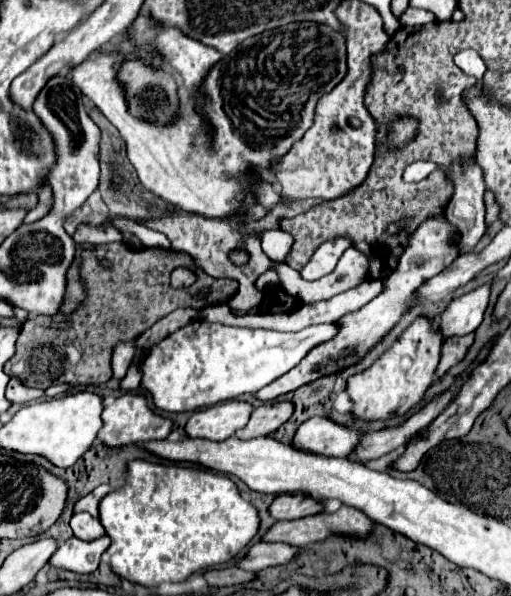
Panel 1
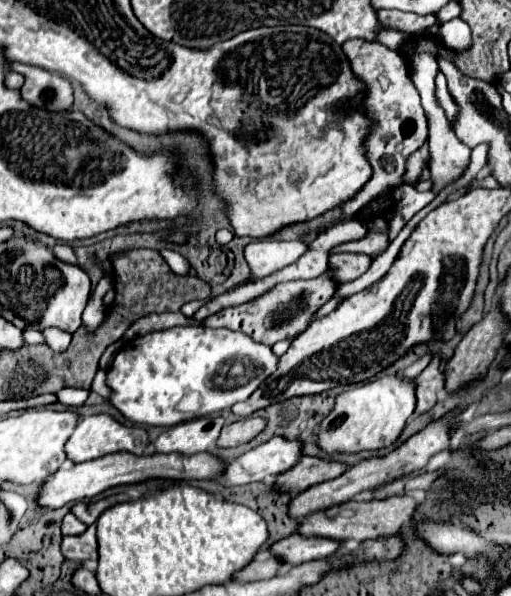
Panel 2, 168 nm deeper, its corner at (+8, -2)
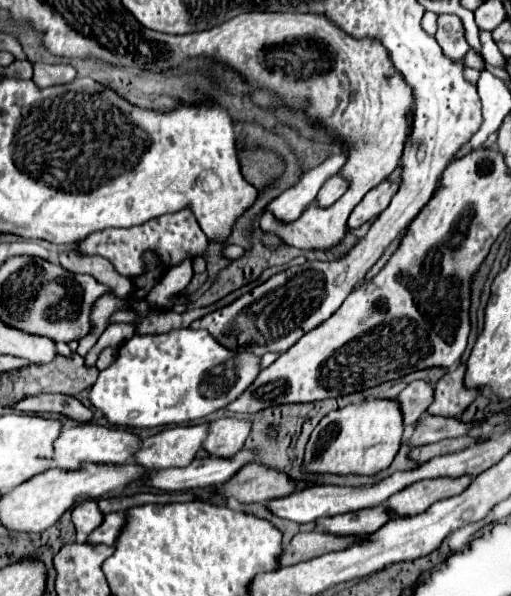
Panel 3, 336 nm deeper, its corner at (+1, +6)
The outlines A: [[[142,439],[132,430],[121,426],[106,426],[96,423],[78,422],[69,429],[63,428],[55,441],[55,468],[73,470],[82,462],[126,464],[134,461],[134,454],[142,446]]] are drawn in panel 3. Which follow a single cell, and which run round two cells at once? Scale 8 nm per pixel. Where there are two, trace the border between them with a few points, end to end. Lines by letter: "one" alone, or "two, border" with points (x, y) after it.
A: one

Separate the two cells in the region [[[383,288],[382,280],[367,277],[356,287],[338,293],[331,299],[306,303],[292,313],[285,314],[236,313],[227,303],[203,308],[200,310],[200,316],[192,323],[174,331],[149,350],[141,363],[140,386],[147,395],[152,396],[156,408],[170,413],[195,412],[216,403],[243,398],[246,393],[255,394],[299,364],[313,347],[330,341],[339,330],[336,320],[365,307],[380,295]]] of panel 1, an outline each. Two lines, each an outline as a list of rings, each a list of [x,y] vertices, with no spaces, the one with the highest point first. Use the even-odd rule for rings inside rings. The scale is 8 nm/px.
[[[367,277],[356,287],[352,289],[345,290],[344,293],[338,293],[334,295],[331,299],[321,300],[318,302],[306,303],[303,306],[297,308],[292,313],[285,314],[249,314],[246,313],[236,313],[234,309],[231,309],[227,303],[216,304],[216,306],[208,306],[200,310],[200,318],[205,318],[206,321],[220,323],[230,326],[242,326],[250,328],[263,328],[271,329],[275,331],[282,332],[297,332],[304,327],[309,327],[309,325],[319,324],[319,323],[333,323],[336,320],[341,319],[341,316],[350,314],[350,312],[357,312],[366,304],[369,304],[372,299],[378,297],[384,288],[384,283],[380,279],[371,279]]]
[[[198,317],[192,323],[188,323],[185,327],[165,337],[161,343],[157,343],[149,350],[141,363],[140,386],[144,388],[147,395],[152,396],[156,408],[170,413],[195,412],[195,410],[207,408],[216,403],[243,398],[246,393],[257,393],[299,364],[313,347],[330,341],[338,330],[339,325],[336,322],[309,325],[297,332],[282,332],[224,325]]]

